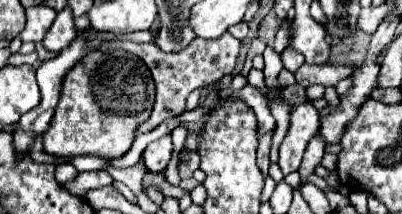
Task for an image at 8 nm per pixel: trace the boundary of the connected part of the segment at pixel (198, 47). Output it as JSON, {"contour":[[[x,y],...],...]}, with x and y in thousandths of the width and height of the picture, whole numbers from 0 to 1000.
{"contour":[[[557,150],[557,168],[547,168],[542,187],[488,178],[488,187],[478,187],[478,206],[468,206],[468,224],[458,224],[448,243],[403,243],[398,224],[388,224],[388,206],[338,206],[338,196],[303,196],[303,187],[249,196],[244,234],[249,243],[269,243],[269,234],[328,243],[343,271],[353,271],[358,299],[373,318],[383,393],[388,393],[388,477],[383,477],[383,514],[378,514],[373,551],[358,579],[348,579],[338,607],[338,626],[358,626],[358,617],[373,617],[378,598],[388,598],[398,570],[453,533],[458,495],[463,495],[463,458],[478,421],[512,411],[517,393],[542,383],[557,346],[572,346],[592,280],[597,196],[587,178],[577,178],[567,150]]]}

